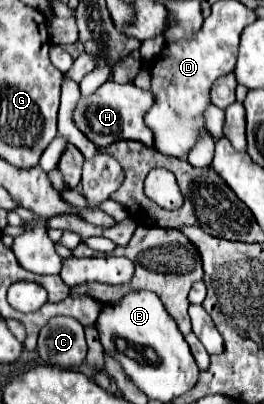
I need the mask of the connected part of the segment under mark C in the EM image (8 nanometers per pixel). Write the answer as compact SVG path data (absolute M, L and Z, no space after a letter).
M52 317L38 335L38 355L48 365L76 369L84 363L88 353L84 327L74 317Z

